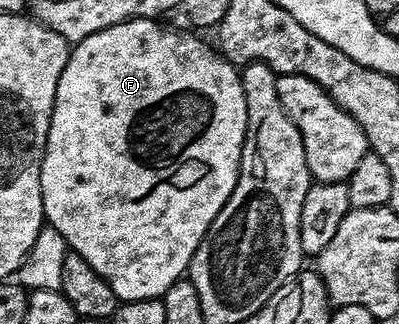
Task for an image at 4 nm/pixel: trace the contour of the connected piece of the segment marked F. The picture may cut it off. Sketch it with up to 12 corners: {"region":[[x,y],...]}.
{"region":[[130,18],[70,47],[46,225],[162,299],[239,179],[240,71]]}

